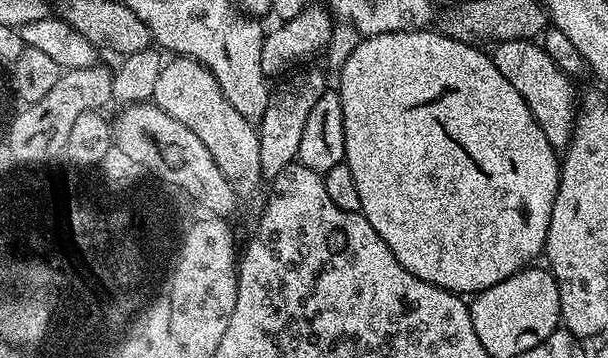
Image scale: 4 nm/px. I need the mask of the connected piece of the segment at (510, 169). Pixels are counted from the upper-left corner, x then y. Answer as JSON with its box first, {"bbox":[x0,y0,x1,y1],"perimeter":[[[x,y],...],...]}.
{"bbox":[336,28,560,295],"perimeter":[[[429,28],[368,37],[359,40],[356,51],[352,51],[352,55],[348,55],[348,59],[342,64],[336,86],[340,107],[344,111],[344,164],[352,171],[352,179],[356,179],[360,212],[366,216],[368,223],[372,223],[372,227],[376,227],[376,235],[380,235],[380,239],[388,243],[392,255],[396,255],[398,262],[409,273],[416,275],[421,281],[459,295],[483,293],[488,287],[527,268],[533,262],[530,260],[545,250],[560,172],[559,154],[548,143],[548,135],[544,135],[532,111],[528,111],[528,103],[524,103],[520,91],[516,91],[516,87],[512,87],[512,83],[508,83],[508,79],[500,75],[500,67],[496,67],[493,56],[489,52],[481,53],[478,49],[481,48],[477,44],[457,41]]]}

